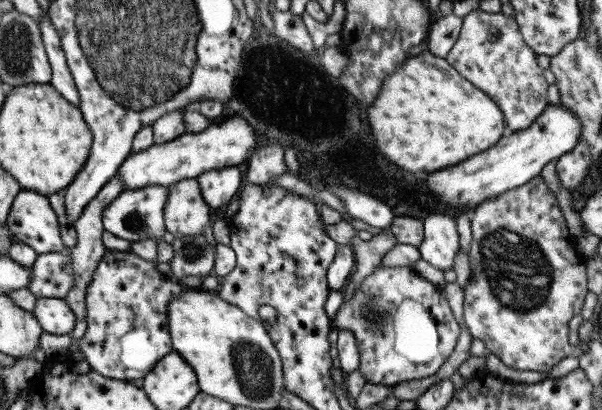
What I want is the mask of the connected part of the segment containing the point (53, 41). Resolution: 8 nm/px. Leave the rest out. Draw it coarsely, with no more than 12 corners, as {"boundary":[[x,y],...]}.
{"boundary":[[37,21],[51,70],[49,85],[77,107],[77,89],[56,29]]}

